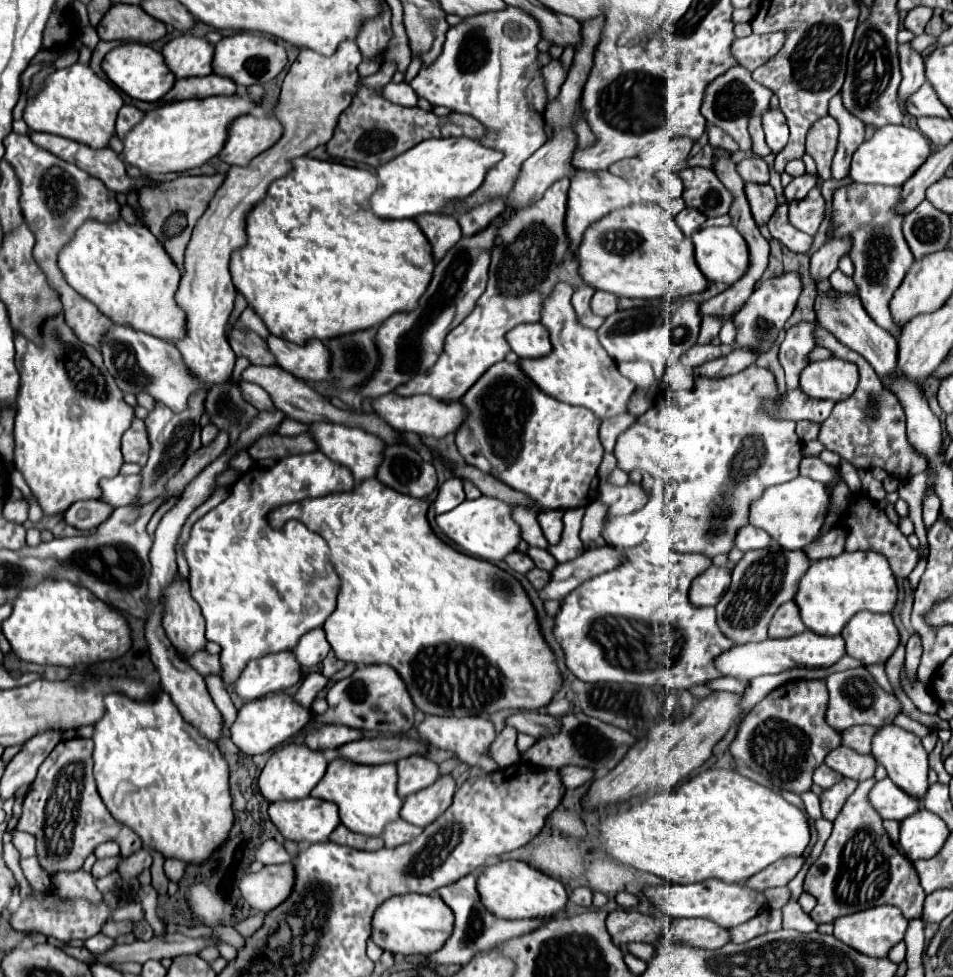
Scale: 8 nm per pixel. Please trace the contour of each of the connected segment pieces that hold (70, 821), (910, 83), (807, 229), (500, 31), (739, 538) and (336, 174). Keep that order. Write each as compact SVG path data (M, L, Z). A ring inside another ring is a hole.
M76 737L58 743L40 765L38 777L26 793L22 817L16 829L36 837L36 857L40 867L48 875L56 875L62 871L78 871L86 857L104 841L118 841L122 853L126 855L142 849L140 837L136 837L132 829L110 817L108 809L102 803L92 777L92 749L92 739Z
M910 43L898 45L898 57L900 57L900 69L902 69L902 83L900 83L898 95L904 105L906 97L926 81L926 75L924 75L924 59L916 49L912 49Z
M816 186L806 195L806 201L796 201L794 205L790 205L790 223L796 229L814 237L822 223L824 213L826 213L826 203L824 197L820 195L820 189Z
M506 7L504 11L490 11L490 13L474 15L474 17L464 19L460 25L448 29L446 43L444 43L444 49L438 61L430 65L430 69L420 69L418 77L410 83L412 89L420 97L424 97L428 103L444 105L444 107L450 107L452 111L476 117L488 129L488 135L482 139L482 143L486 147L492 147L504 153L504 157L488 171L482 187L476 193L472 193L472 197L468 197L466 201L454 207L448 207L444 211L446 215L456 217L460 209L480 205L494 197L506 199L506 193L510 193L510 185L514 185L514 177L518 177L518 167L522 167L522 161L526 161L536 149L540 149L546 143L546 133L544 133L546 91L544 91L544 79L540 73L540 65L536 59L538 41L540 41L540 27L522 9Z
M744 525L742 529L738 529L738 533L734 537L734 547L738 547L740 551L762 549L768 543L770 543L770 535L754 525Z
M296 157L292 161L294 169L292 173L288 173L286 177L276 179L264 201L258 203L258 207L254 207L248 215L248 225L246 225L246 233L248 233L248 245L240 251L236 251L232 255L230 261L230 269L232 269L232 279L236 289L246 297L248 305L262 317L262 321L266 323L266 327L270 329L272 335L282 337L286 341L292 343L306 343L310 339L318 339L318 341L330 341L334 337L342 337L346 333L356 333L356 331L366 331L372 329L374 325L380 327L390 315L394 313L404 313L404 311L412 311L418 305L418 299L422 297L422 293L426 291L430 279L432 279L432 245L426 241L424 233L418 229L414 219L382 219L378 215L374 215L372 207L370 207L370 197L374 195L374 191L378 189L380 181L376 175L372 175L366 169L356 169L356 167L348 167L342 163L334 163L334 161L320 161L320 159L312 159L312 157Z

